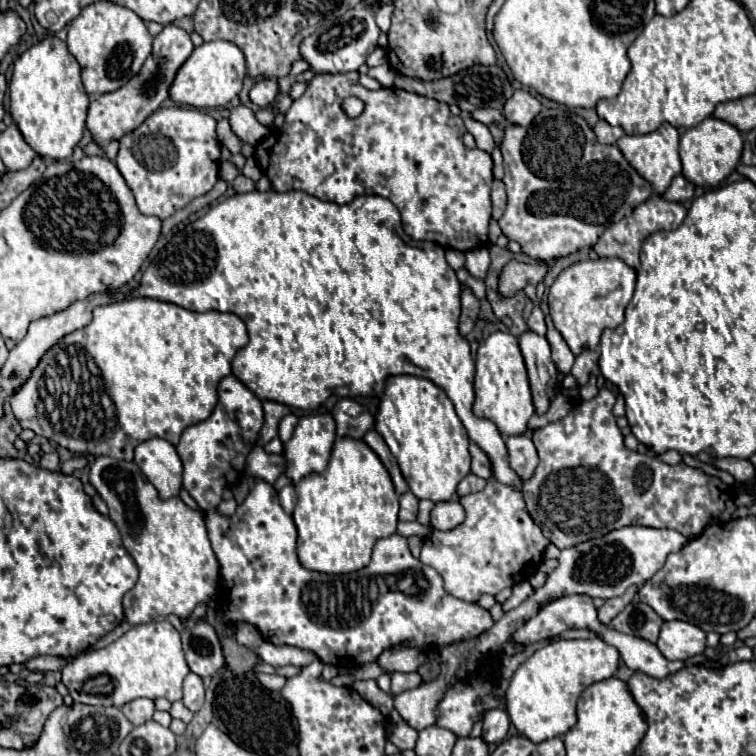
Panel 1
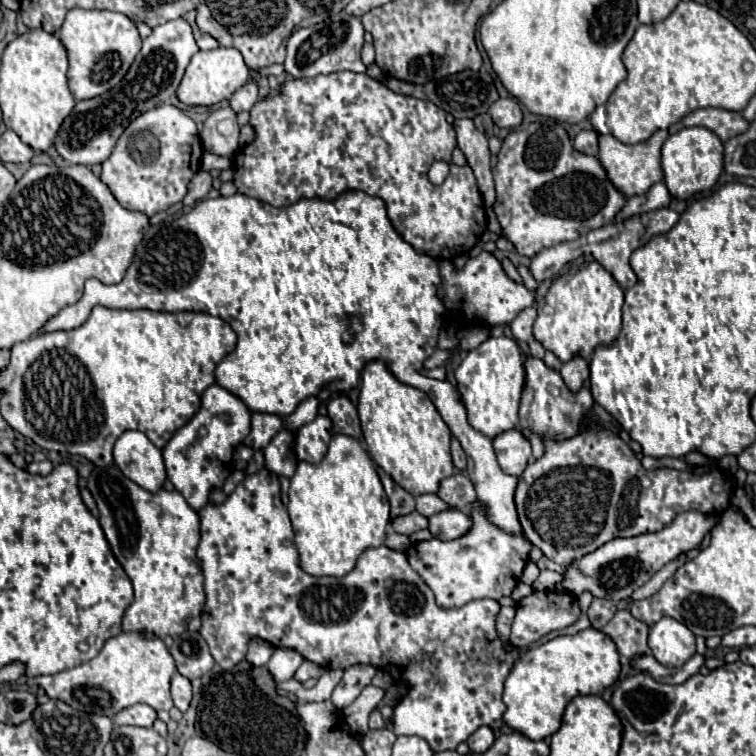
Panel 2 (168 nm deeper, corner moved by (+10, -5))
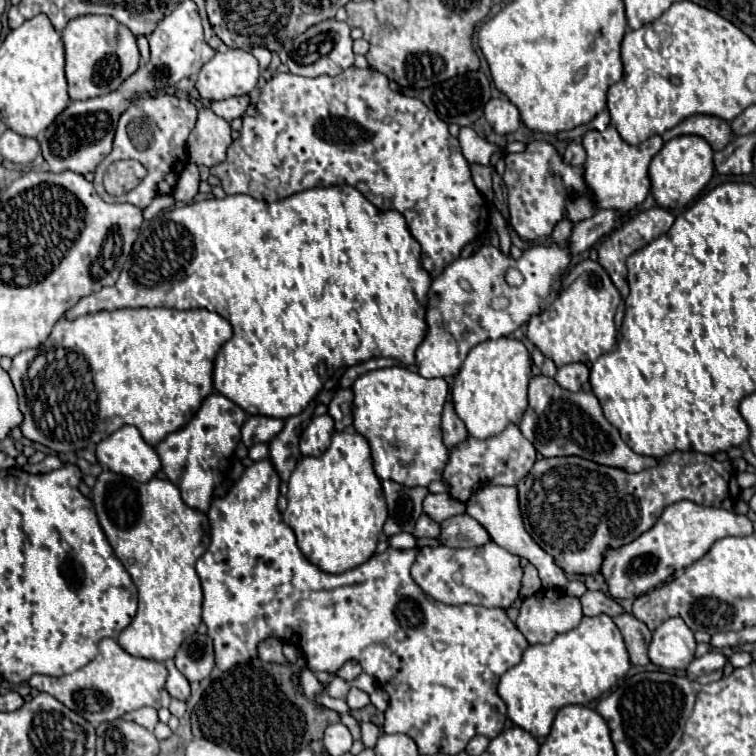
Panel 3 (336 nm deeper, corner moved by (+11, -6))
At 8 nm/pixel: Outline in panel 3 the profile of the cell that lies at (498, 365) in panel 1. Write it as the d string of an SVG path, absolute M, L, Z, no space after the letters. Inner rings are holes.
M515 337L483 341L475 345L453 383L453 403L471 437L487 439L499 435L509 423L519 423L527 407L527 383L531 377L531 355Z

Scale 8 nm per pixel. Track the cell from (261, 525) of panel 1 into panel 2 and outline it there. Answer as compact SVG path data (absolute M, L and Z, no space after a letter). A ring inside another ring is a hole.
M262 468L258 474L252 474L252 476L246 476L244 482L240 482L236 486L236 490L226 498L226 502L214 506L214 504L208 504L204 506L200 512L200 544L198 544L198 558L202 562L202 572L204 572L204 592L206 592L206 604L204 604L204 612L202 612L202 628L200 628L200 634L204 636L204 640L208 642L210 646L210 652L214 656L214 660L224 668L224 670L230 670L232 666L236 666L242 658L244 658L244 652L246 652L246 646L248 646L248 640L258 636L266 642L270 642L272 646L278 646L278 648L292 648L296 652L300 652L306 660L318 664L318 666L324 666L324 668L350 668L354 664L372 664L376 668L384 668L384 666L400 666L404 668L406 672L414 674L414 676L420 676L420 678L402 678L406 682L410 682L410 690L412 690L412 700L400 700L398 706L394 708L394 716L392 716L392 722L394 722L394 732L396 736L402 736L402 734L414 734L414 736L420 736L424 738L430 748L434 752L444 752L444 750L454 750L460 742L464 742L478 726L490 726L492 730L500 728L502 726L502 714L506 710L504 702L502 702L502 684L508 676L508 672L512 670L516 658L518 658L518 650L512 650L512 648L506 648L500 640L498 640L498 634L496 634L496 628L494 628L494 622L496 622L496 614L500 610L500 604L496 600L474 600L474 602L468 602L466 606L462 608L442 608L436 604L434 600L434 594L432 590L426 586L426 582L420 578L420 574L416 570L412 570L412 566L408 564L406 556L402 552L396 552L388 546L378 546L378 548L368 548L362 552L362 556L358 558L354 570L342 578L328 578L328 576L322 576L322 578L316 578L316 576L310 576L306 574L300 566L298 566L298 552L296 552L296 544L294 544L294 532L292 532L292 526L290 526L290 518L288 518L288 512L280 500L280 484L278 484L278 476L268 472L266 468ZM422 662L430 662L430 674L422 674Z

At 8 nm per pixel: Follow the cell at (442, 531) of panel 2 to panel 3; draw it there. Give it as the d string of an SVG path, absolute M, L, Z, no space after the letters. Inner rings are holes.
M467 513L455 515L449 521L441 523L441 543L447 547L481 547L491 541L489 533Z

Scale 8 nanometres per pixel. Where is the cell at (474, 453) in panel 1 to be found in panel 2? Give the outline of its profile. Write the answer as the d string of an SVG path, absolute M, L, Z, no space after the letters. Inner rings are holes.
M452 438L452 458L454 458L454 466L460 470L460 472L466 472L468 464L466 464L466 454L460 446L460 442L456 438Z

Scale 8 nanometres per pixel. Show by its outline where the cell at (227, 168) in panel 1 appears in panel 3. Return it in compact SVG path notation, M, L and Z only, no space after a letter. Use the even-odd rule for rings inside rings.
M187 163L185 171L177 179L177 187L173 189L173 199L179 203L189 203L199 189L199 171L195 163Z

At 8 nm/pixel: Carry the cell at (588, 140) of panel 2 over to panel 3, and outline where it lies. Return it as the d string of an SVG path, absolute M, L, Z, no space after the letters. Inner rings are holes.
M571 141L563 153L563 159L565 163L573 165L573 167L581 167L585 163L585 149L579 141Z

